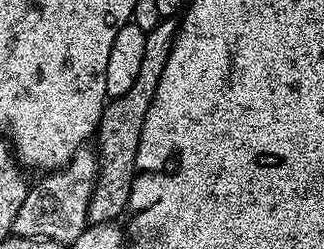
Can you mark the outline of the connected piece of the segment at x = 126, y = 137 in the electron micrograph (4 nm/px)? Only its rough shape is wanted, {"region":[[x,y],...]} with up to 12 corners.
{"region":[[177,24],[146,29],[131,90],[103,109],[88,221],[127,212],[141,126]]}

